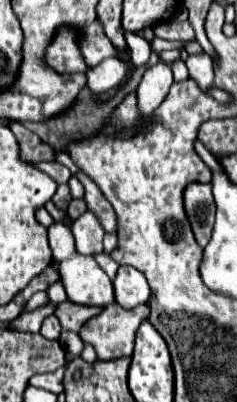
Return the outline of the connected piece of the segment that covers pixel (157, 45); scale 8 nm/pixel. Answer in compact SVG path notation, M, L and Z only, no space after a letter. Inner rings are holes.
M155 37L150 45L151 45L151 50L153 52L155 53L157 52L158 54L160 54L161 52L166 50L173 50L173 49L180 50L179 45L181 45L181 43L179 43L179 41L168 41Z

